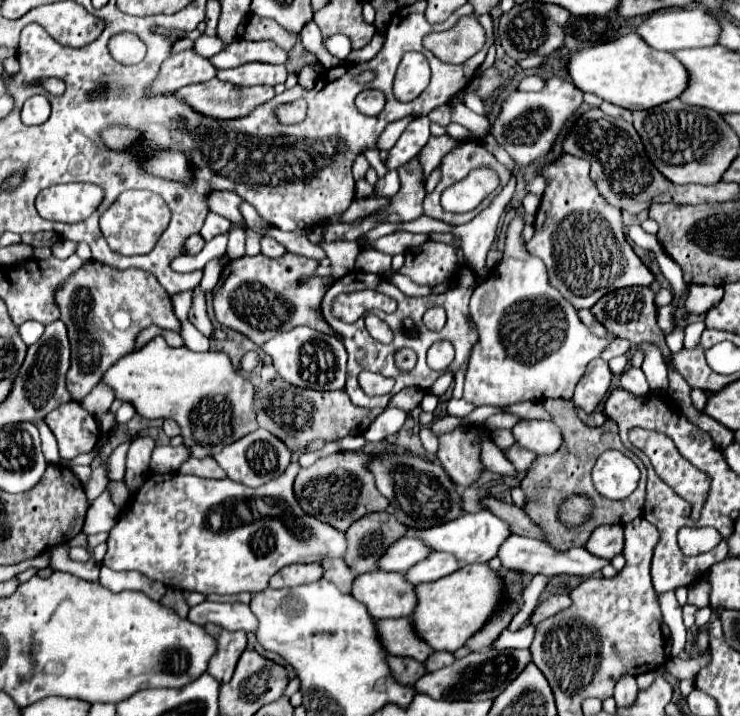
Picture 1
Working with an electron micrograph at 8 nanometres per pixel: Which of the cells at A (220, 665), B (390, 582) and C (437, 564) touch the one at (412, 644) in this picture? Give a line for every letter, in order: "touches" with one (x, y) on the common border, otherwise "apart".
A: apart
B: touches (392, 617)
C: apart

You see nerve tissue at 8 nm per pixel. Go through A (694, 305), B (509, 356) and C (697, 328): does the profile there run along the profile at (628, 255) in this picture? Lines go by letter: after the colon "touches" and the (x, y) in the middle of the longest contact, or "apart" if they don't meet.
A: apart
B: touches (548, 279)
C: apart

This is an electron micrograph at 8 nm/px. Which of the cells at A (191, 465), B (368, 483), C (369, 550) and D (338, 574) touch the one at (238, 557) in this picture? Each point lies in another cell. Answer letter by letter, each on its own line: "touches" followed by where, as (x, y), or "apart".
A: touches (201, 476)
B: touches (306, 512)
C: touches (346, 544)
D: touches (330, 557)

